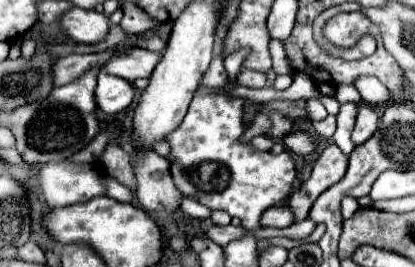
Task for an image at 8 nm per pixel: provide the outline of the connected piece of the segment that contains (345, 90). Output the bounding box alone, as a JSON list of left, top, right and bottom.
[335,86,361,106]

